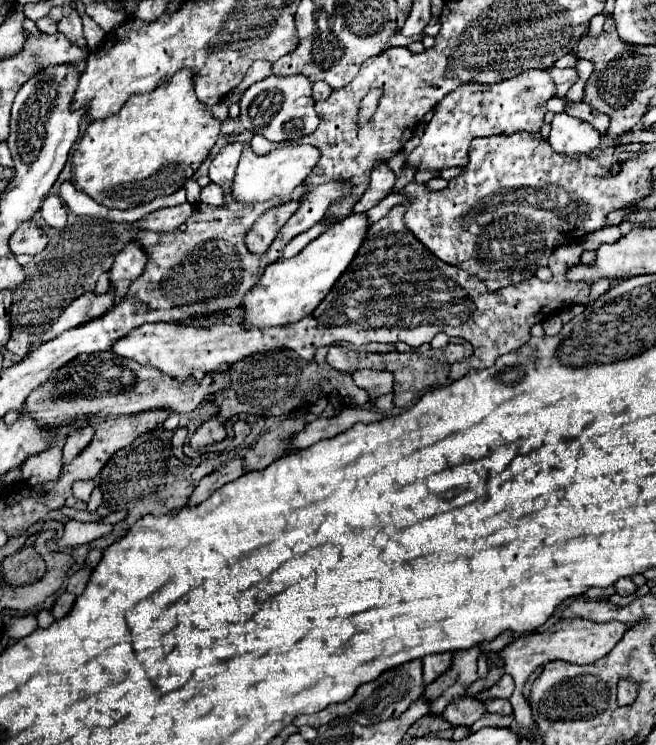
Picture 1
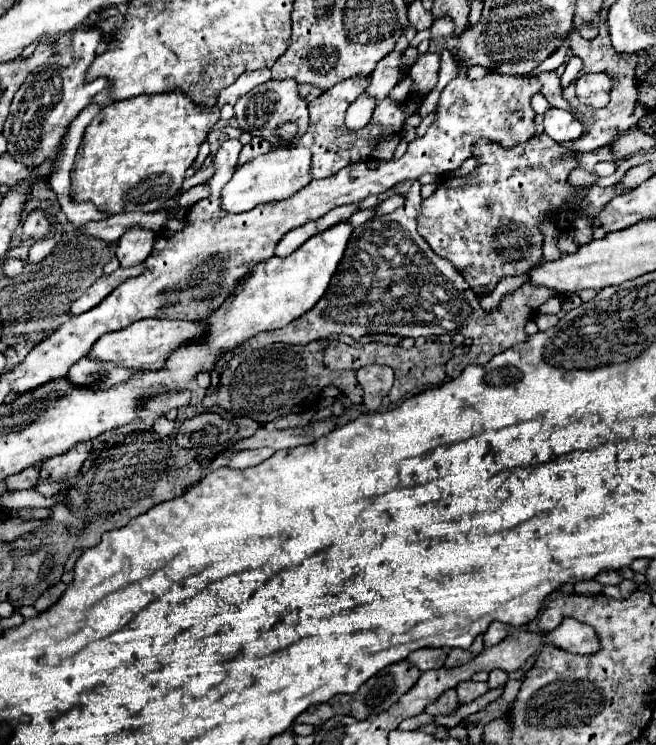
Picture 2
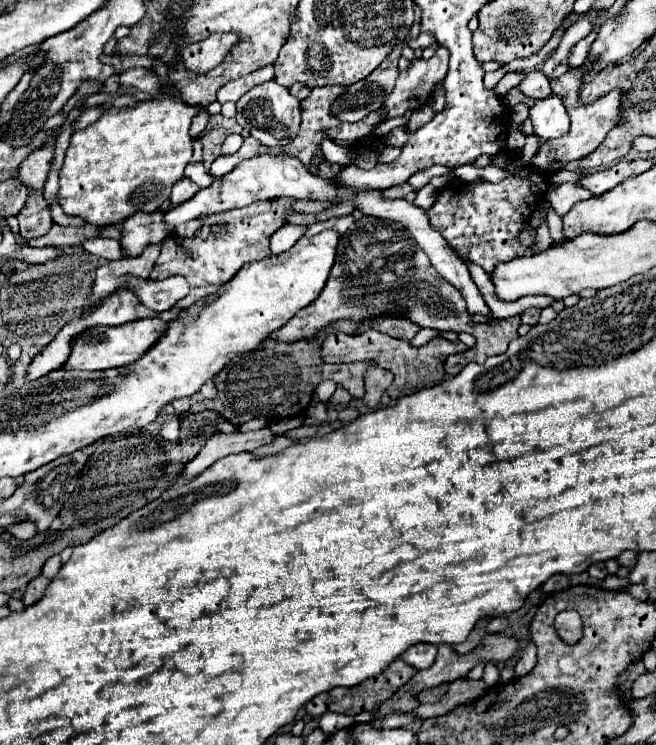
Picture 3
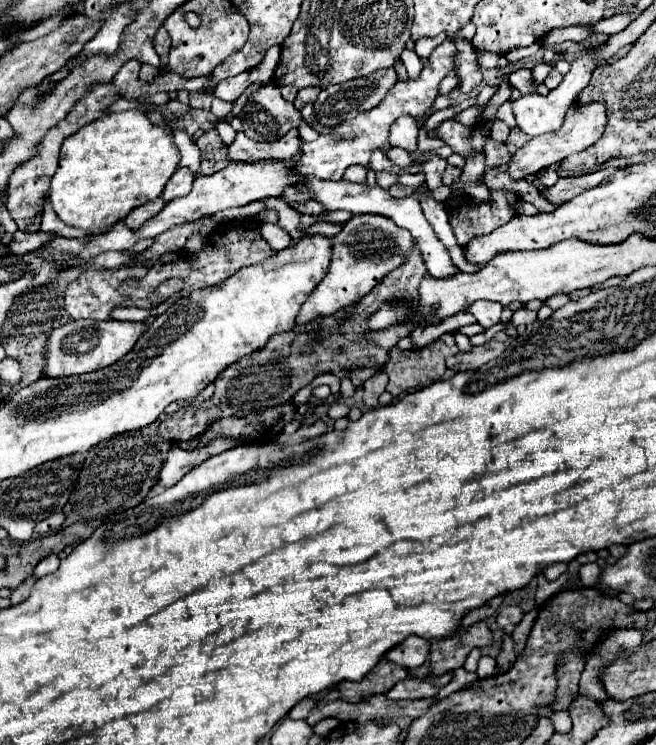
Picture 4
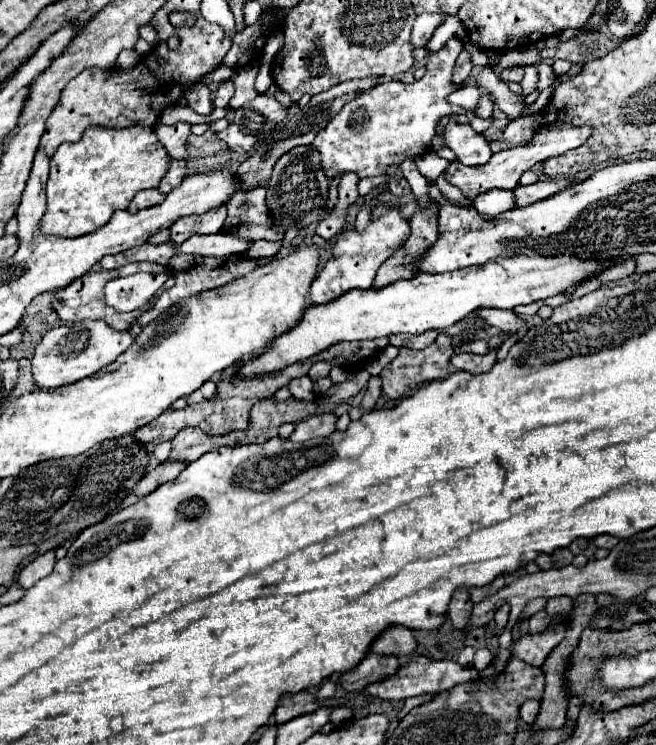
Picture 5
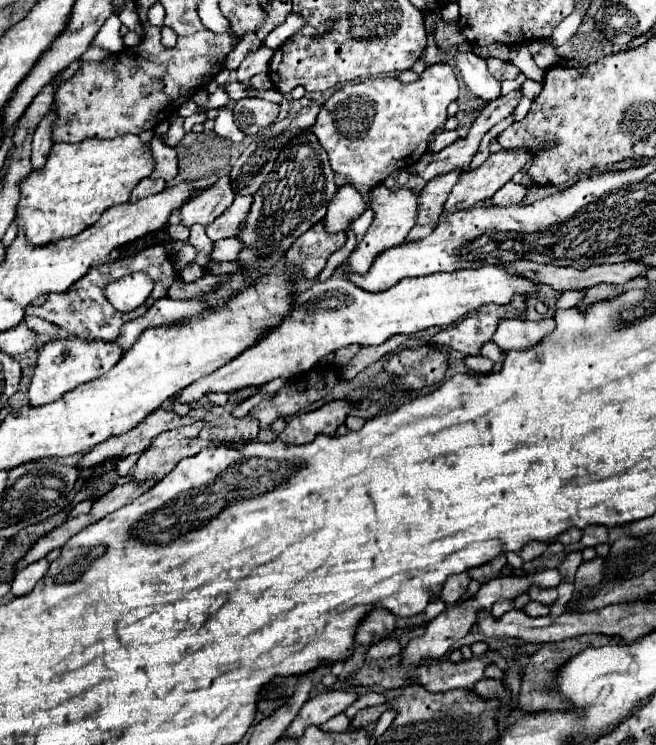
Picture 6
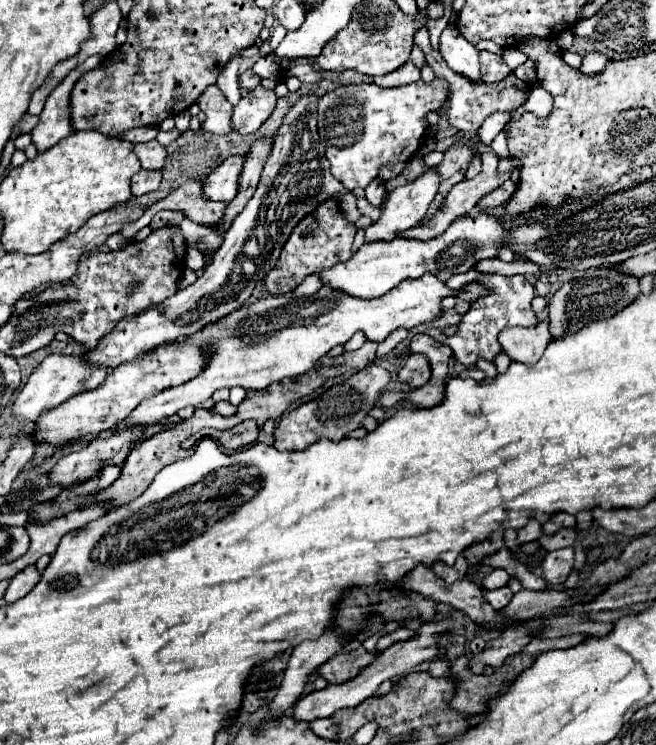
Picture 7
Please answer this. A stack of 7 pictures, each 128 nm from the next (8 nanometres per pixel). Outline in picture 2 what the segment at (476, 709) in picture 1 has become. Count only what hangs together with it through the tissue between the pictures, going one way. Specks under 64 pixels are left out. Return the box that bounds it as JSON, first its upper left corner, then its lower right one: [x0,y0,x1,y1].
[426,688,458,716]

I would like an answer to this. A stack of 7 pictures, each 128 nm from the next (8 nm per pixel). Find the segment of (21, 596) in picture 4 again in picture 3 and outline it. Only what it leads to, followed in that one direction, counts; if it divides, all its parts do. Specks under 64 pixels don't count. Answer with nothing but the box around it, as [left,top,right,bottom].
[22,576,48,606]

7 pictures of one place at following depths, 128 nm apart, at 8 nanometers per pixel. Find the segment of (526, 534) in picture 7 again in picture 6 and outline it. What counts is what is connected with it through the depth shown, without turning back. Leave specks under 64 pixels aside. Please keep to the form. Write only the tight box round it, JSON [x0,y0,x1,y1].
[518,540,548,562]

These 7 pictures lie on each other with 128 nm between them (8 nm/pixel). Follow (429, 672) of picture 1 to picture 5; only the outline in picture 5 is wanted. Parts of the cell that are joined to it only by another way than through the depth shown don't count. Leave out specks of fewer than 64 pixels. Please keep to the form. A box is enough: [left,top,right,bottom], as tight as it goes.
[370,626,416,654]

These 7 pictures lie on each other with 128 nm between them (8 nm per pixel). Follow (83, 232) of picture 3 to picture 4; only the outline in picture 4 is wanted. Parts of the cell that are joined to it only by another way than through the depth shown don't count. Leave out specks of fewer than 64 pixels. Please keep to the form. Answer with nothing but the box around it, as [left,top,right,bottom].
[8,232,52,256]

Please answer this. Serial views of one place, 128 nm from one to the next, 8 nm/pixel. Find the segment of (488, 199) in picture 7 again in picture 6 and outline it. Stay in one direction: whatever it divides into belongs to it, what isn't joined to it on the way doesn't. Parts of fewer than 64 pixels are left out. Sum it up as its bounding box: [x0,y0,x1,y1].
[490,182,526,206]

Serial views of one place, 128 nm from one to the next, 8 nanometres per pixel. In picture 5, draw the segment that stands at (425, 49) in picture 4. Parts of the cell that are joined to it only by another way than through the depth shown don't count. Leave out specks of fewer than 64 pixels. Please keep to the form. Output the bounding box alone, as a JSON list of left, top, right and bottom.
[426,14,462,52]

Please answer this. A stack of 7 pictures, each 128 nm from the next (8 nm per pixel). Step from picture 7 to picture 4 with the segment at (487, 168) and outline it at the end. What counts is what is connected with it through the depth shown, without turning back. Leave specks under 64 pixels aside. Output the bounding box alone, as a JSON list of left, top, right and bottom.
[442,104,606,186]

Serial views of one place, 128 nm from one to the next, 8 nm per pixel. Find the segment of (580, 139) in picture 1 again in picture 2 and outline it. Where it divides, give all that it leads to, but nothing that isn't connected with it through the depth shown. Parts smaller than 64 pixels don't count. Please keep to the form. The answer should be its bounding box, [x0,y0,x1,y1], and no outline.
[544,108,584,142]

